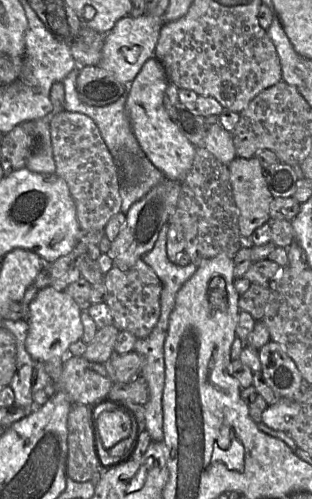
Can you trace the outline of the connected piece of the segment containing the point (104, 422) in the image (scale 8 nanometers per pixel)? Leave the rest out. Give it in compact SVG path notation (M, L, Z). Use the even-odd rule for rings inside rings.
M118 410L104 411L97 418L95 429L100 435L104 448L108 450L129 437L132 431L132 420L130 416Z

